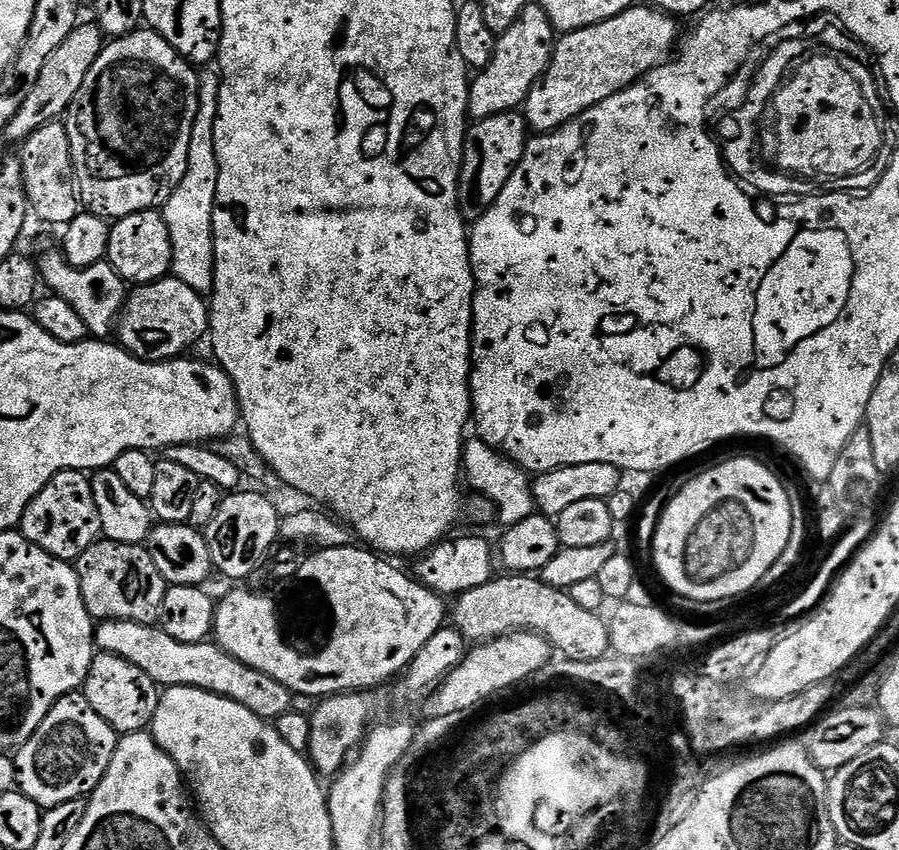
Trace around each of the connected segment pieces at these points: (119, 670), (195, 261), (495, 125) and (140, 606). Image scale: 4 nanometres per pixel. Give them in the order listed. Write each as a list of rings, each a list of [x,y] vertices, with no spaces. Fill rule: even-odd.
[[[109,652],[93,655],[92,665],[88,671],[88,677],[84,680],[82,691],[90,702],[90,706],[94,706],[94,710],[98,710],[100,717],[118,734],[145,731],[152,723],[162,695],[161,689],[150,678],[150,674],[146,674],[146,670],[138,670],[138,666],[134,666],[134,662],[128,662],[126,658]]]
[[[204,70],[200,77],[200,109],[190,138],[188,169],[182,182],[162,209],[172,239],[172,271],[177,280],[186,282],[195,292],[211,293],[216,277],[216,243],[214,242],[214,210],[218,190],[218,158],[216,157],[216,115],[220,97],[220,77]]]
[[[519,111],[494,114],[485,120],[475,121],[468,129],[468,140],[464,143],[464,169],[460,172],[460,206],[468,218],[479,218],[490,206],[496,204],[498,194],[506,186],[510,174],[520,165],[520,160],[528,148],[530,129],[528,121]]]
[[[107,538],[91,544],[74,562],[86,610],[93,621],[129,620],[155,625],[170,585],[162,578],[144,544],[123,544]]]

